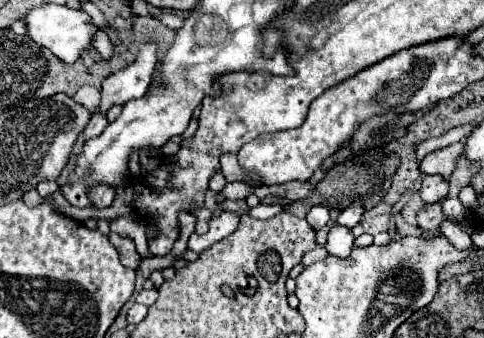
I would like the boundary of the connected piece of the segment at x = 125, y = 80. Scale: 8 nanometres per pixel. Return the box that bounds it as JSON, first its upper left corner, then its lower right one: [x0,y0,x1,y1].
[96,42,156,114]

